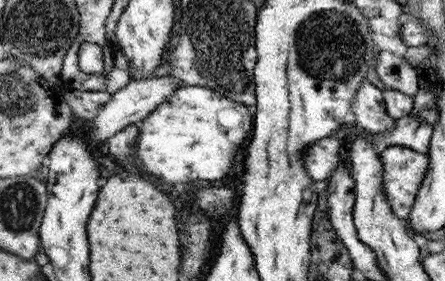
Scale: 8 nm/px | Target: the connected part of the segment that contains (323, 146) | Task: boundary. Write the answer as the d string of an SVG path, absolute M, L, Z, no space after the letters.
M335 135L310 144L306 150L305 163L315 181L333 177L343 159L340 143Z

